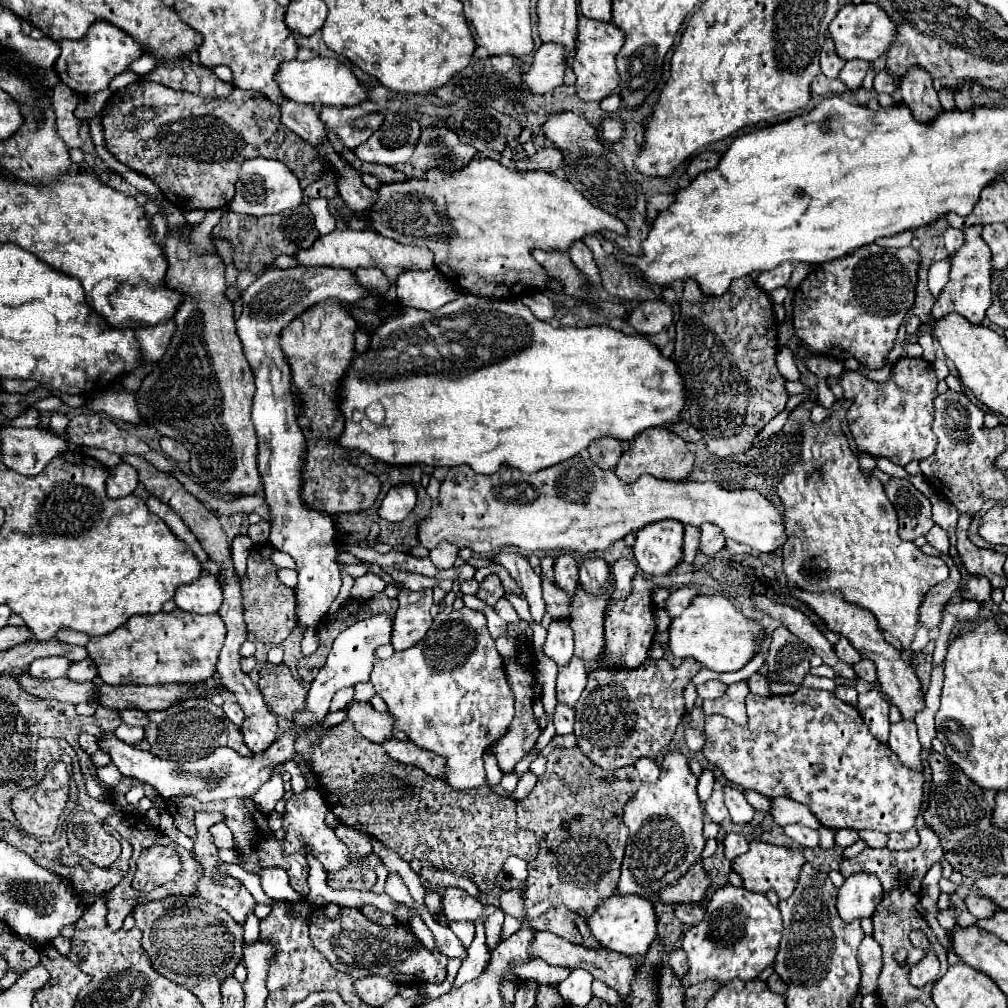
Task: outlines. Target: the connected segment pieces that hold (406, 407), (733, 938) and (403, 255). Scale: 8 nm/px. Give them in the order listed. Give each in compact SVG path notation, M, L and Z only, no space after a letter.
M461 293L459 299L443 305L435 313L403 307L403 311L387 319L371 337L369 351L357 355L351 367L341 381L341 411L345 415L345 431L339 437L339 443L347 449L361 449L363 453L389 463L389 465L415 465L423 463L429 467L445 465L469 465L475 473L495 473L499 465L509 465L525 473L535 473L547 469L555 463L567 461L581 451L585 451L591 441L603 437L615 437L619 441L631 441L635 435L649 427L671 427L681 419L681 413L687 409L683 401L683 377L679 377L679 367L673 357L665 357L657 345L653 345L645 335L633 333L625 335L623 331L611 327L553 327L547 321L539 321L519 299L479 299L469 293Z
M731 883L715 889L705 903L705 917L683 933L681 947L687 953L687 973L679 979L683 989L705 981L719 985L739 977L755 979L765 967L773 965L781 941L781 913L765 895L735 887Z
M335 229L329 235L323 235L315 241L311 249L303 249L297 253L297 263L301 265L327 265L327 267L343 267L343 269L357 269L357 267L377 267L381 269L387 279L389 279L389 289L385 297L389 301L395 301L395 277L403 271L427 271L433 269L433 253L425 247L405 247L399 245L397 241L379 237L377 233L371 233L369 229L365 231L355 231L355 229Z

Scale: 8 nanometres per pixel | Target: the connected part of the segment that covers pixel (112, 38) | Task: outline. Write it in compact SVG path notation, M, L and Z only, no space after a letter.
M95 21L83 39L61 41L61 55L55 63L59 79L79 95L91 95L109 87L109 81L127 69L127 65L143 55L143 47L135 43L125 31L115 29L107 21Z

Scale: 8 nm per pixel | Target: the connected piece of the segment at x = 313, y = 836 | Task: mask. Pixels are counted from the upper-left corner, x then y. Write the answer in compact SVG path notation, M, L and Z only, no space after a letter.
M307 789L299 795L293 795L287 801L285 813L283 813L283 831L285 831L285 839L283 839L283 851L285 853L295 853L295 851L309 851L315 859L319 859L327 873L336 873L343 869L357 869L361 873L365 871L377 871L383 861L379 855L369 853L365 857L355 857L349 853L349 849L345 847L343 841L337 839L337 835L333 833L333 829L329 829L325 825L325 813L327 813L327 805L321 797L321 793L317 789Z

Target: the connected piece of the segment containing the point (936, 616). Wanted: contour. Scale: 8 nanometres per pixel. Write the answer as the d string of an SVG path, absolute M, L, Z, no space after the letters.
M951 565L949 579L943 581L943 583L939 583L939 585L935 585L935 587L927 593L927 597L923 599L923 605L921 605L921 609L919 609L919 621L921 621L925 627L933 629L933 627L939 625L941 613L943 613L945 605L951 601L953 593L959 589L959 583L961 583L961 575L959 575L957 567Z

